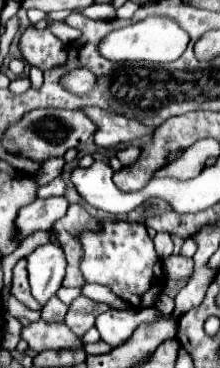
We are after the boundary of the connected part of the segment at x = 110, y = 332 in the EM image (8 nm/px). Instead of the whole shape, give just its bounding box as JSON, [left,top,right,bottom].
[97,308,175,347]

